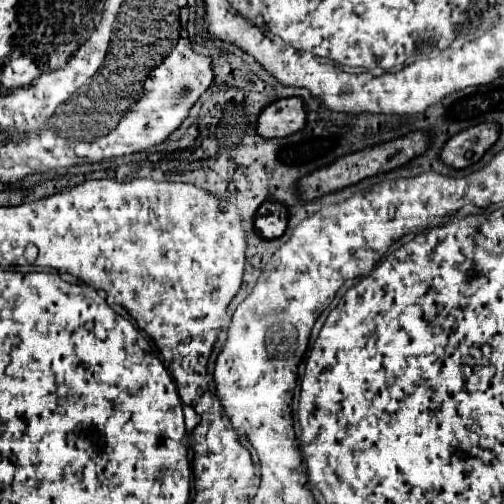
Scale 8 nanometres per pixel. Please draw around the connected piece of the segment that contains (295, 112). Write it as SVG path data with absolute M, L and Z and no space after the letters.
M283 98L265 106L257 118L261 138L283 138L305 126L305 110L299 98Z

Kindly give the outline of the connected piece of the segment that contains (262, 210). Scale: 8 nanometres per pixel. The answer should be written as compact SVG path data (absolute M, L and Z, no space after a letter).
M263 202L255 214L255 232L265 238L273 240L279 238L287 228L287 210L279 204Z

